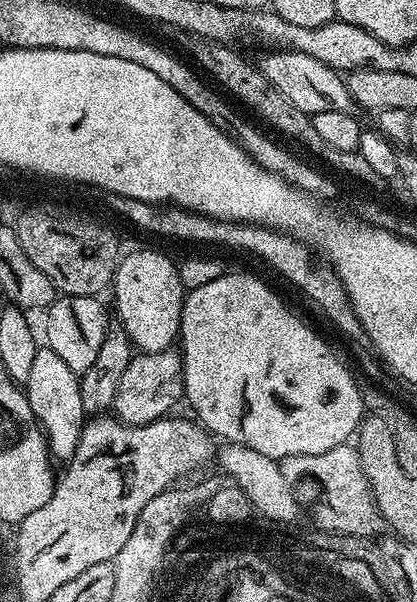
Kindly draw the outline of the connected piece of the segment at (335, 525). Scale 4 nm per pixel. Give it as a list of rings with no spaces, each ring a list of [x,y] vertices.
[[[350,443],[333,446],[325,454],[297,454],[279,461],[281,474],[290,482],[312,476],[323,493],[315,504],[315,520],[327,532],[340,532],[343,536],[375,536],[384,531],[383,515],[375,504],[365,470],[361,470],[358,447]]]

